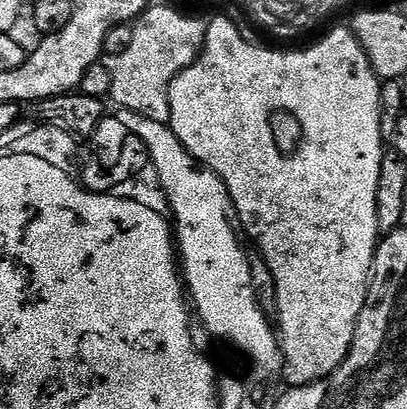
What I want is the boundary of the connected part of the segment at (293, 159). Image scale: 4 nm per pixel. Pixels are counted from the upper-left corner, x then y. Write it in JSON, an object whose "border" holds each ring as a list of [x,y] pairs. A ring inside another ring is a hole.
{"border":[[[220,16],[206,24],[205,45],[195,64],[187,67],[171,83],[169,88],[171,115],[168,126],[179,139],[181,146],[227,187],[244,236],[254,241],[256,251],[261,253],[263,259],[270,265],[271,275],[274,276],[275,287],[278,291],[278,313],[275,321],[279,326],[281,356],[284,360],[283,381],[289,387],[310,385],[316,381],[332,378],[337,368],[344,363],[353,342],[357,320],[369,294],[369,279],[373,276],[373,257],[377,254],[379,244],[376,188],[379,187],[383,156],[382,82],[377,72],[371,67],[363,47],[357,42],[357,36],[353,34],[352,28],[339,27],[327,39],[310,45],[308,49],[297,49],[291,54],[280,54],[276,51],[259,51],[259,47],[251,47],[251,43],[247,43],[235,31],[237,22],[228,16]]]}

